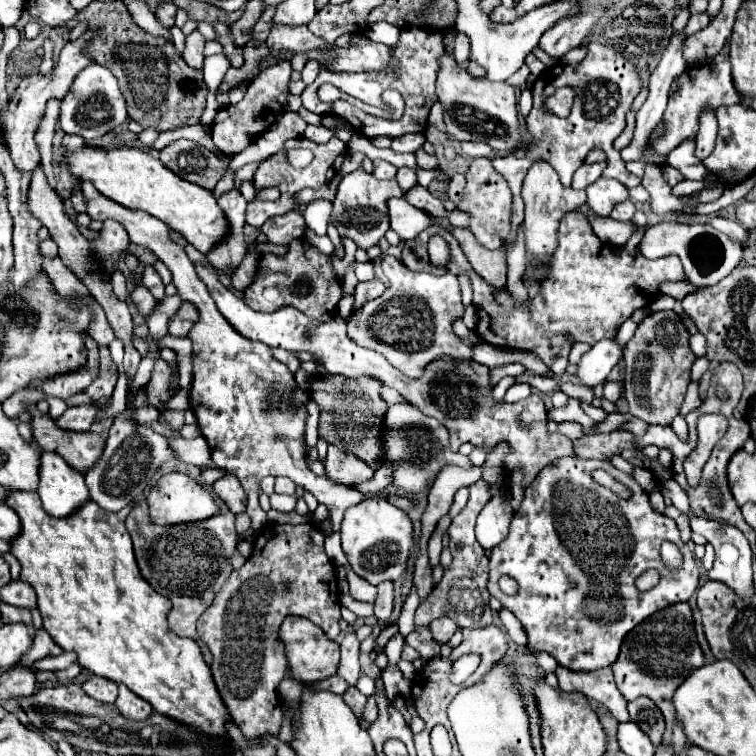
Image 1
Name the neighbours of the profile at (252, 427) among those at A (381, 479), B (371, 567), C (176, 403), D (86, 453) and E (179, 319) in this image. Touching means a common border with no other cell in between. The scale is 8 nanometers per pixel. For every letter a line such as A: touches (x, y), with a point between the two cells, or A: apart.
A: touches (360, 491)
B: touches (349, 508)
C: touches (189, 397)
D: apart
E: touches (196, 314)

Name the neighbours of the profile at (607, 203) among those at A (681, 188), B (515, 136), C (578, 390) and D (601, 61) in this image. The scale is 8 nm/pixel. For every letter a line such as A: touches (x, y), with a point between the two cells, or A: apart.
A: apart
B: apart
C: apart
D: touches (616, 180)

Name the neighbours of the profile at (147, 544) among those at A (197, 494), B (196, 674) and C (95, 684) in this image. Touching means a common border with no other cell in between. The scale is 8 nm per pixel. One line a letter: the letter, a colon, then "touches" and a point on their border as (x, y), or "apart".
A: touches (173, 524)
B: touches (159, 592)
C: apart

